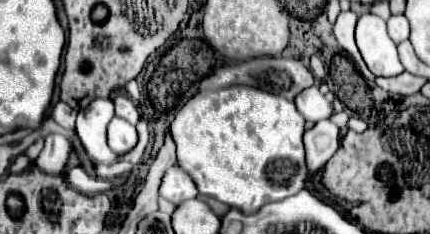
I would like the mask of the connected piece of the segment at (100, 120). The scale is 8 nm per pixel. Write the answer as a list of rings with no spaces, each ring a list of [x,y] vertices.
[[[93,99],[77,115],[77,137],[81,139],[87,155],[95,163],[115,165],[119,155],[107,145],[107,125],[114,117],[114,104],[111,99]]]

